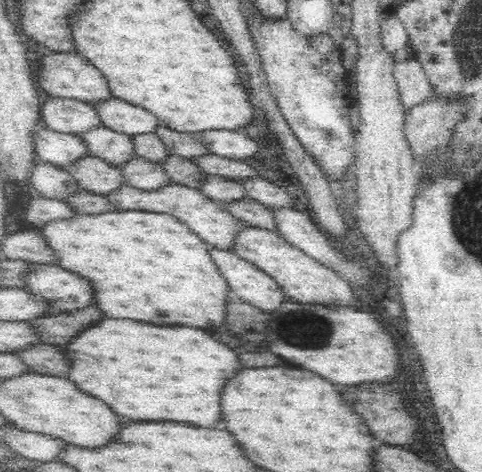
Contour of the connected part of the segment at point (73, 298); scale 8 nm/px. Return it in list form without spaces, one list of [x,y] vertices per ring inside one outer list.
[[[63,265],[41,267],[26,286],[50,298],[61,311],[73,311],[97,304],[97,284],[88,276]]]

